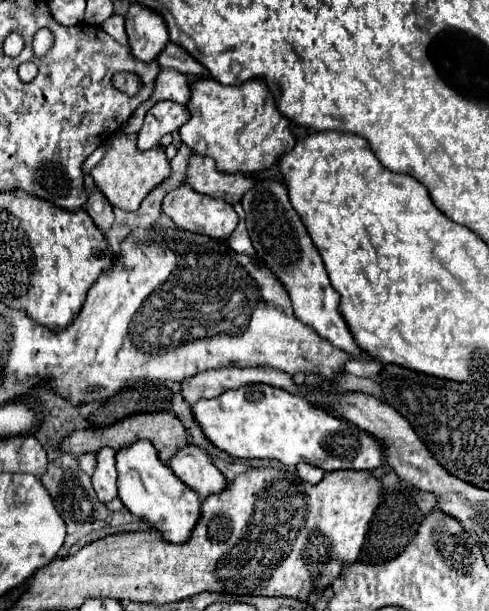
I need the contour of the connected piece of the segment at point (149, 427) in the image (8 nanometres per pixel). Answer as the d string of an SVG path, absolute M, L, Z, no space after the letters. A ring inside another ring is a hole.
M158 411L158 413L136 413L136 415L128 415L128 417L120 419L118 423L108 425L108 427L94 427L94 429L74 431L72 437L64 439L62 449L68 451L68 453L74 453L74 455L96 453L100 447L112 447L114 451L120 451L122 447L128 447L130 443L134 443L138 439L150 441L156 447L156 451L160 455L160 461L164 465L170 465L172 455L176 455L176 451L184 449L190 443L188 441L188 431L182 425L182 421L174 413L170 413L170 411Z

